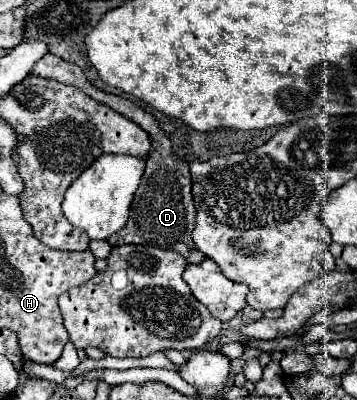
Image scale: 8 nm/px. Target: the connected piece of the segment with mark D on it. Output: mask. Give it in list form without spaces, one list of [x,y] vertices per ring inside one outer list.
[[[46,54],[34,68],[32,74],[48,78],[48,80],[56,80],[62,84],[70,84],[76,86],[80,90],[84,90],[84,94],[88,94],[90,98],[110,106],[112,110],[120,112],[122,116],[128,116],[142,128],[146,128],[150,142],[152,142],[152,150],[146,158],[146,172],[142,176],[140,188],[134,194],[132,206],[130,206],[130,218],[124,226],[124,230],[112,234],[112,238],[108,240],[112,246],[120,246],[120,244],[148,244],[148,246],[156,246],[156,248],[166,248],[166,250],[174,250],[178,254],[182,254],[190,264],[200,264],[204,260],[204,254],[194,246],[192,240],[192,230],[194,230],[194,220],[196,220],[196,208],[194,208],[194,200],[192,200],[192,178],[190,178],[190,166],[186,160],[180,160],[178,156],[174,156],[170,140],[166,136],[166,132],[156,124],[154,116],[146,110],[142,110],[140,106],[132,104],[126,98],[114,96],[114,94],[106,94],[102,90],[98,90],[96,86],[92,86],[84,72],[76,66],[70,64],[54,54]]]

